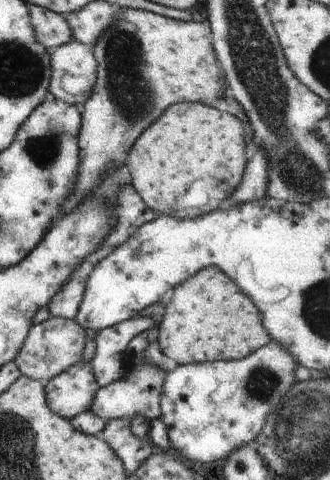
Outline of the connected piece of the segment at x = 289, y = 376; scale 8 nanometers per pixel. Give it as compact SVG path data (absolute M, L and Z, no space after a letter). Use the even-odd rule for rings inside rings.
M274 340L241 360L178 365L168 372L161 396L160 420L166 425L172 449L202 463L226 460L234 450L253 445L270 412L290 386L300 382L295 375L298 365Z

